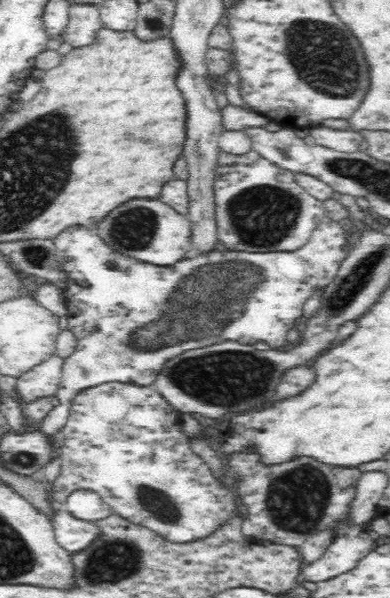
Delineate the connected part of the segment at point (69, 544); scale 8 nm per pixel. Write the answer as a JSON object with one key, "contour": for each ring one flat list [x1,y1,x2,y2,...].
{"contour":[[58,511,52,521,53,534,58,545,76,554,86,550,101,535,95,523,74,520,64,511]]}

